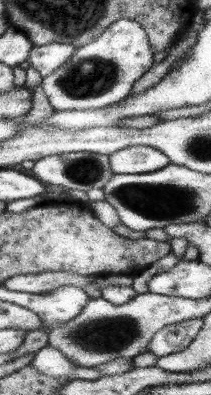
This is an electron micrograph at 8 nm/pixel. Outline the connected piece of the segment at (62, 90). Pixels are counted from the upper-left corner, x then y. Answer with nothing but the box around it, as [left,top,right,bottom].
[42,19,154,110]

